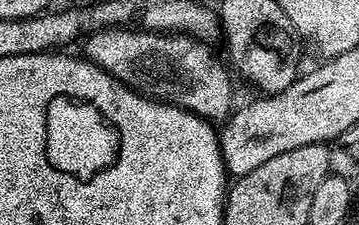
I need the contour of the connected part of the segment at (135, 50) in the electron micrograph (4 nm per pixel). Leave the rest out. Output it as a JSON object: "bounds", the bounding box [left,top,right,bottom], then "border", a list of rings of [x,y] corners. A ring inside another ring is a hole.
{"bounds":[82,28,232,120],"border":[[[112,28],[86,35],[82,46],[82,53],[88,62],[96,62],[130,90],[146,98],[180,106],[182,110],[191,110],[208,120],[223,120],[232,113],[232,75],[228,67],[223,67],[207,51],[204,43],[186,34],[156,34],[154,30],[142,28]]]}

